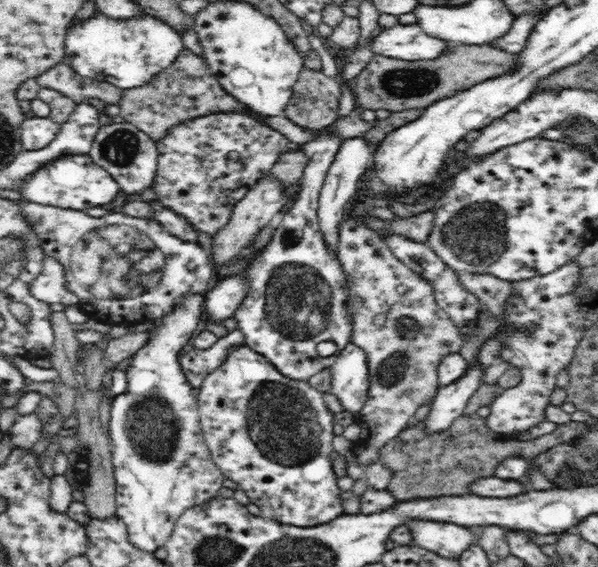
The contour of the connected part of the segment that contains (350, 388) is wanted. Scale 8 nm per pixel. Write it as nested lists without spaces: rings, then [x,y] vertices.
[[[349,343],[340,350],[337,362],[330,366],[332,374],[331,394],[334,394],[344,410],[357,416],[368,397],[369,371],[365,351]]]

